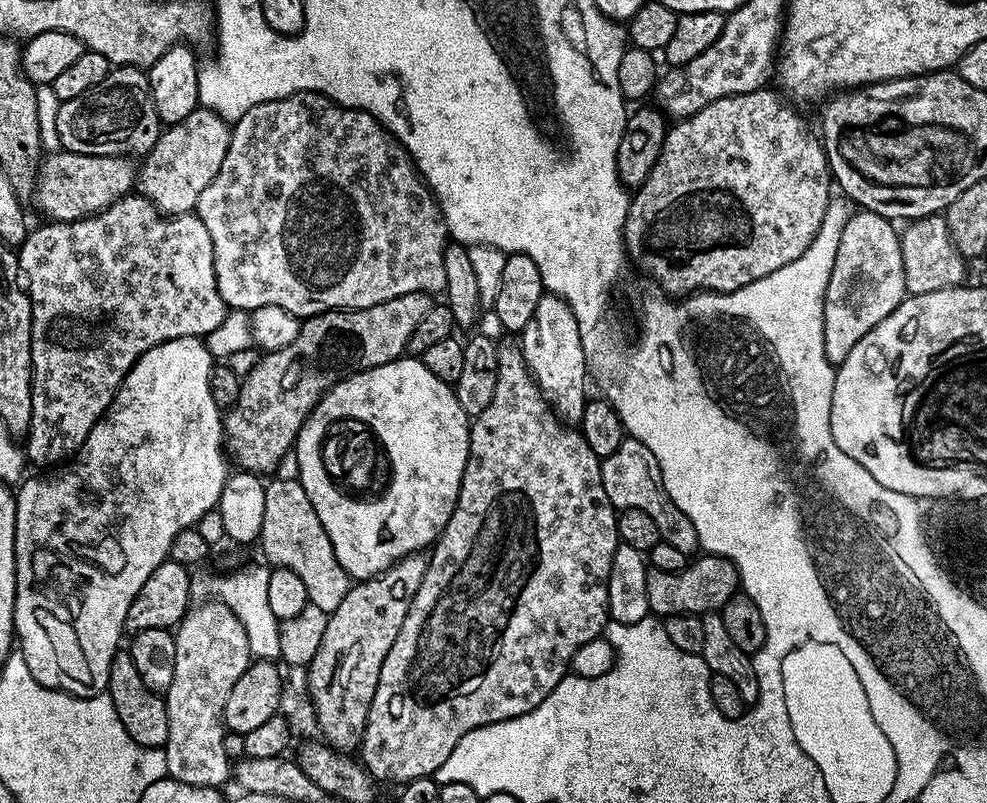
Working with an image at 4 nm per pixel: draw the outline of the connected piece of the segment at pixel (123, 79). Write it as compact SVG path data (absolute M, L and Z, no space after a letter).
M127 66L113 67L108 76L102 78L102 82L98 82L98 86L86 90L86 94L78 98L70 98L61 103L57 116L57 130L61 149L69 152L77 152L83 156L126 156L129 158L147 156L148 151L158 142L162 131L147 71L143 68Z

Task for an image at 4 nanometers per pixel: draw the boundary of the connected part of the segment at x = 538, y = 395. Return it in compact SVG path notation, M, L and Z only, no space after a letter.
M519 347L516 348L500 348L498 386L494 390L490 406L486 406L486 410L482 410L482 414L475 417L473 424L476 425L470 428L469 458L464 467L456 509L452 511L452 517L431 549L432 561L429 562L420 585L415 585L408 605L406 622L402 622L402 630L398 630L398 638L394 638L394 646L390 646L390 654L386 654L382 662L378 686L374 690L374 702L368 711L362 741L362 753L364 752L364 760L369 768L367 771L376 778L389 776L392 780L407 782L417 780L420 776L432 776L440 769L442 762L450 758L456 743L466 734L470 734L470 730L534 711L560 685L561 680L565 679L572 655L582 646L586 646L586 642L597 639L603 633L600 631L603 630L604 623L609 623L610 620L608 575L612 569L616 547L622 541L616 529L617 509L613 508L602 482L601 457L594 454L588 441L577 429L575 432L572 428L563 428L556 421L555 414L548 409L549 401L536 377L532 375L523 351Z

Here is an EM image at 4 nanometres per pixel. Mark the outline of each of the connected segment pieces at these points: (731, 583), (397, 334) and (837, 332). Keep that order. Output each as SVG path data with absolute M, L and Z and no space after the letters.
M701 555L701 560L693 559L687 568L680 572L667 572L649 567L646 574L646 598L648 610L655 616L702 616L708 611L721 609L729 598L739 589L739 568L724 556Z
M411 292L369 308L333 310L307 317L300 325L298 338L294 338L290 346L261 355L248 376L243 377L236 403L226 416L226 452L234 464L236 459L235 467L257 474L275 473L283 456L293 451L300 431L304 429L304 424L310 419L316 405L324 399L325 394L341 380L347 380L353 372L401 359L411 345L418 326L432 307L434 300L429 293Z
M856 210L845 222L824 295L824 353L833 366L840 365L860 339L906 299L900 237L893 221L873 212Z

